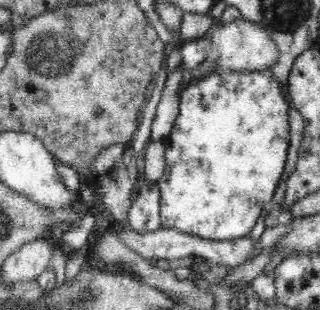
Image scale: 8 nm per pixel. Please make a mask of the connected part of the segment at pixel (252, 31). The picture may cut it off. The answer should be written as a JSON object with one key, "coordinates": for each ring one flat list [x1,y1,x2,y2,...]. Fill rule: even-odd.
{"coordinates":[[242,17,231,23,218,22,208,33,211,42,211,54,220,70,237,72,258,72,271,68,279,53,276,47,276,38,257,23]]}

